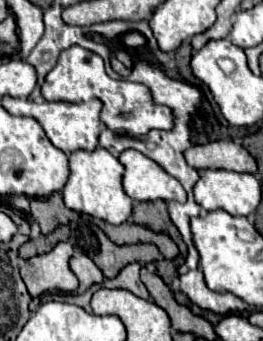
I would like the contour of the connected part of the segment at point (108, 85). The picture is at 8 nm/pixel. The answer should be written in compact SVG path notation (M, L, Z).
M69 47L59 55L57 65L49 71L41 93L47 101L67 101L67 103L81 103L89 99L99 99L103 103L101 109L101 121L105 127L109 127L117 135L133 135L135 139L145 139L149 131L171 131L175 125L173 111L163 105L155 105L151 101L151 93L141 83L129 83L129 81L115 81L105 73L103 59L87 51L83 47Z

